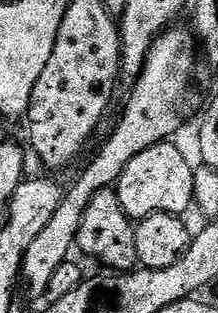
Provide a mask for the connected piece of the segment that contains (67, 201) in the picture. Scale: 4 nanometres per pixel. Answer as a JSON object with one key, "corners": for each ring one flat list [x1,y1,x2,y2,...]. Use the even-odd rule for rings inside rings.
{"corners":[[171,27,158,37,141,74,133,81,131,88,134,89,126,100,126,109,114,133,103,142,102,149,91,158,90,165,79,174,78,181,63,191,60,206,56,206,56,214,52,214,48,226,44,226,44,230,40,230,40,235,32,241,32,246,28,246,20,277,21,287,26,287,28,295,45,297,52,274,56,274,61,264,71,259,70,251,75,251,80,222,84,222,84,210,88,210,88,202,92,202,100,190,114,188,120,174,124,174,124,166,128,166,136,154,174,138,181,130,182,123,197,110,198,92,193,84,196,37,193,31,186,29,185,32,178,27]]}

